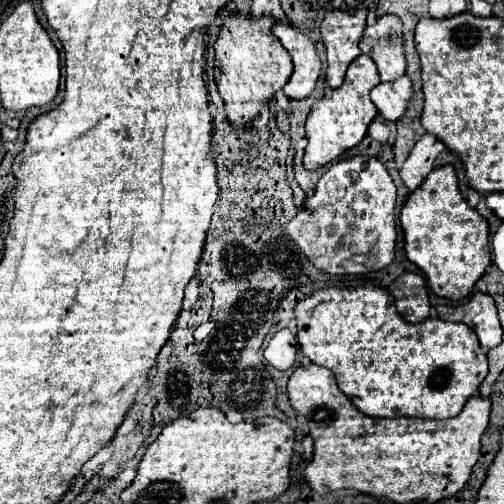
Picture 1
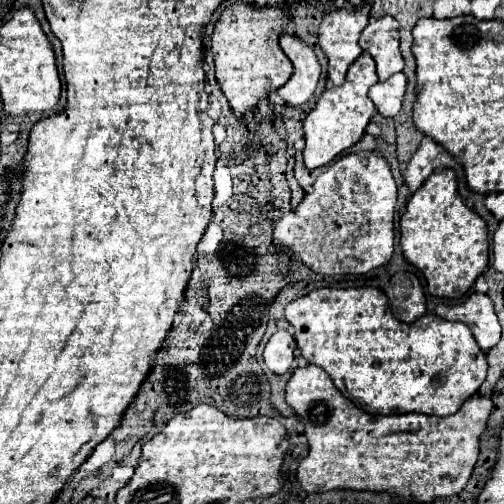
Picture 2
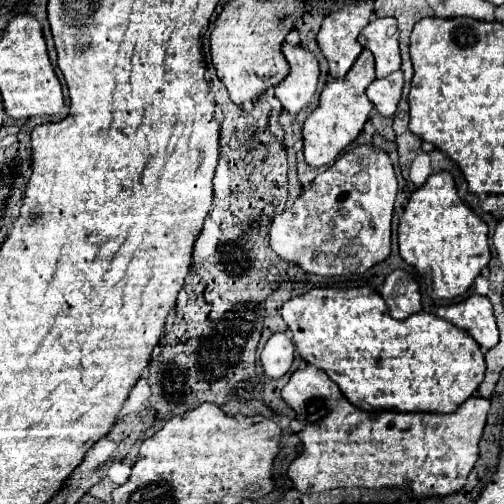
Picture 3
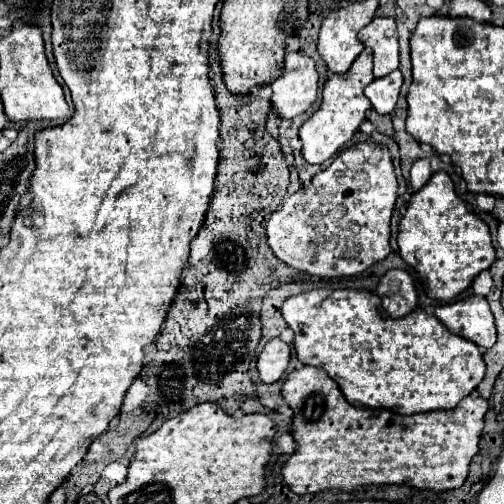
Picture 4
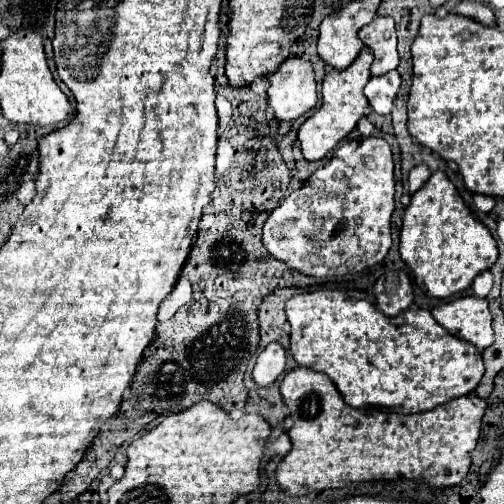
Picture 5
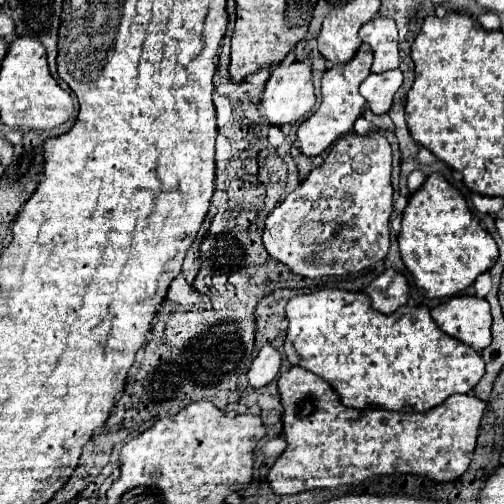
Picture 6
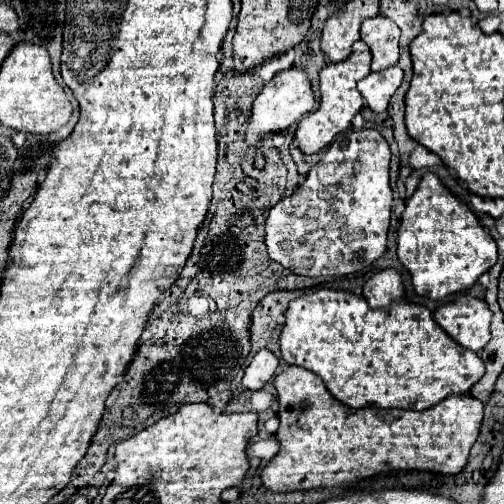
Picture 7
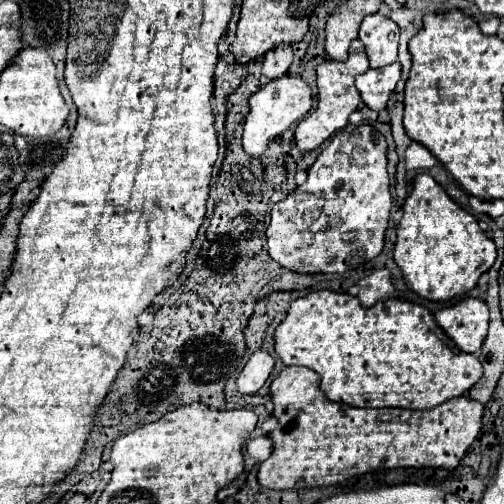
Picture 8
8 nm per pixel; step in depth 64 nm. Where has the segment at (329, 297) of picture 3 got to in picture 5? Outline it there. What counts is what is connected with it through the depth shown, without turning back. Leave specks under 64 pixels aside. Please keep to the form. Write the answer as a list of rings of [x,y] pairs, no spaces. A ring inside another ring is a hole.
[[[319,288],[296,294],[286,302],[286,318],[292,326],[290,352],[298,366],[312,368],[334,380],[344,402],[352,408],[395,410],[398,414],[416,414],[432,410],[456,396],[470,394],[484,376],[480,352],[446,332],[428,310],[408,308],[398,316],[384,316],[370,292]]]

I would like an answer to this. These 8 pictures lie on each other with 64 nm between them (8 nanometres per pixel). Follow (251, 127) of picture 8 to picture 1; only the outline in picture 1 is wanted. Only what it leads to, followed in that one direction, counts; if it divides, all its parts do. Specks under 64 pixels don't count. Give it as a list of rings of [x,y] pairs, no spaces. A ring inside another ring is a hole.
[[[278,22],[272,32],[288,50],[294,62],[294,72],[288,84],[282,88],[282,92],[290,100],[308,98],[320,76],[320,58],[316,54],[314,42],[308,36],[304,36],[300,30],[296,30],[294,26],[286,26],[284,22]]]

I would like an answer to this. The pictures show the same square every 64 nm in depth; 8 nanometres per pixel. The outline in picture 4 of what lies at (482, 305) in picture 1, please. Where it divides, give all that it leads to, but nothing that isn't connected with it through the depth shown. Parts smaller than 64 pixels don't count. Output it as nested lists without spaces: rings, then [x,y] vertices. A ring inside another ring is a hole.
[[[470,296],[452,304],[442,304],[434,310],[434,316],[452,334],[468,338],[482,350],[488,350],[496,342],[494,318],[488,300],[482,296]]]

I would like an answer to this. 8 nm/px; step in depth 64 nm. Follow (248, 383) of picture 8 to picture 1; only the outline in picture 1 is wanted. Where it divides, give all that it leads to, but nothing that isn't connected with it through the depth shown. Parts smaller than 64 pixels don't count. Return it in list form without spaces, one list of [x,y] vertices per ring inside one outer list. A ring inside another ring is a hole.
[[[282,328],[272,336],[270,344],[264,350],[264,358],[276,370],[288,370],[296,362],[296,352],[298,352],[296,336],[292,334],[292,330]]]

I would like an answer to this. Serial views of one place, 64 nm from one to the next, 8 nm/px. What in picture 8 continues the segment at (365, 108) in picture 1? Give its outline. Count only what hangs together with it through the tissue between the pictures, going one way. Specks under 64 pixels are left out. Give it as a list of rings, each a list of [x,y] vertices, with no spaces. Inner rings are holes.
[[[352,40],[350,44],[350,56],[344,62],[336,62],[336,60],[324,60],[322,64],[318,64],[316,74],[318,74],[318,106],[314,112],[310,112],[310,116],[306,116],[294,132],[296,144],[302,152],[310,152],[316,150],[324,140],[328,140],[332,134],[336,134],[338,130],[342,130],[348,124],[348,116],[358,108],[360,104],[360,94],[354,86],[354,78],[362,72],[368,70],[368,58],[364,52],[364,44],[360,40]]]

